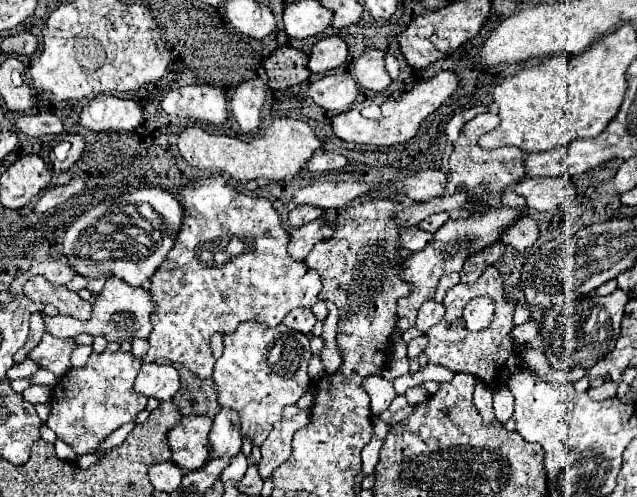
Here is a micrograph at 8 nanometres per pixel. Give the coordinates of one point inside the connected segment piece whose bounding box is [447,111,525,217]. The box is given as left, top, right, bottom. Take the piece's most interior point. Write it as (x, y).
(486, 175)

